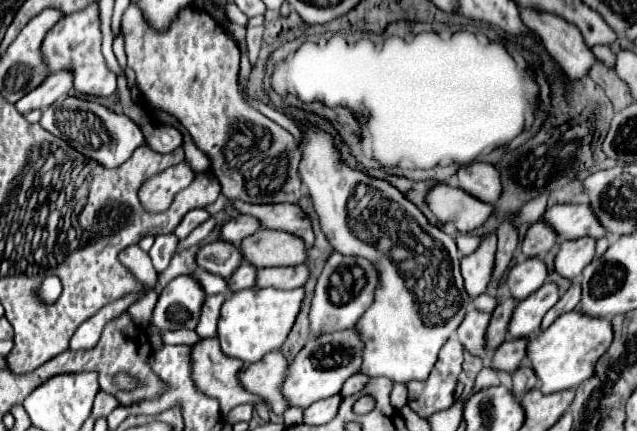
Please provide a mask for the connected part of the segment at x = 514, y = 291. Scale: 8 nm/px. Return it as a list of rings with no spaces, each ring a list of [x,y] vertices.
[[[525,259],[517,263],[507,275],[507,287],[515,301],[527,299],[533,291],[537,291],[547,279],[547,269],[541,259]]]

